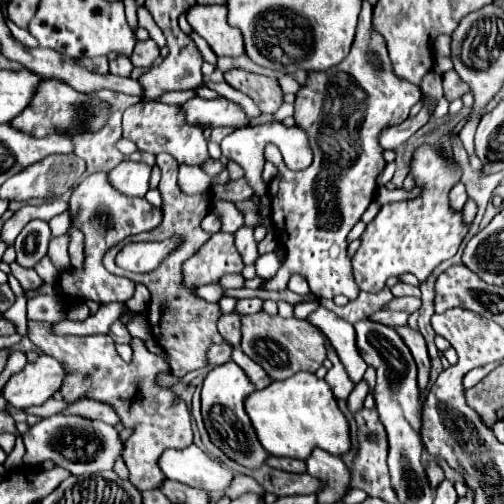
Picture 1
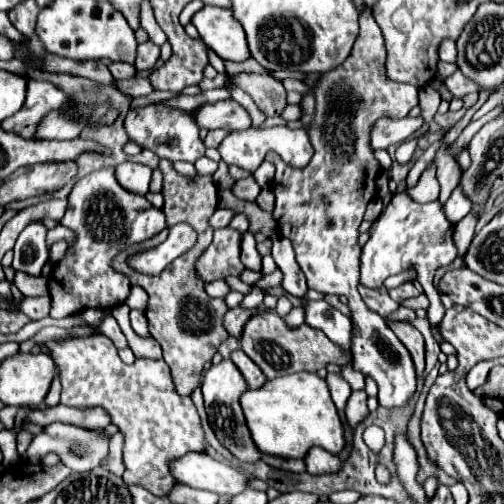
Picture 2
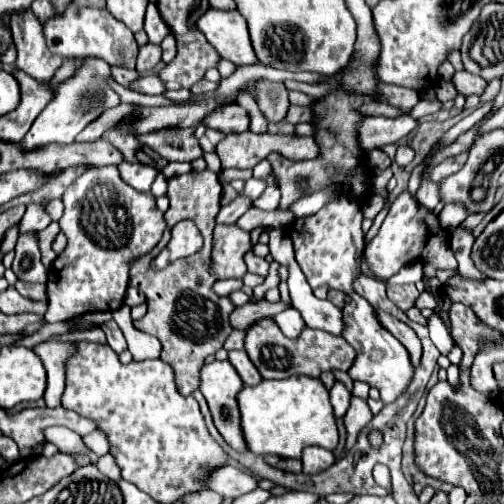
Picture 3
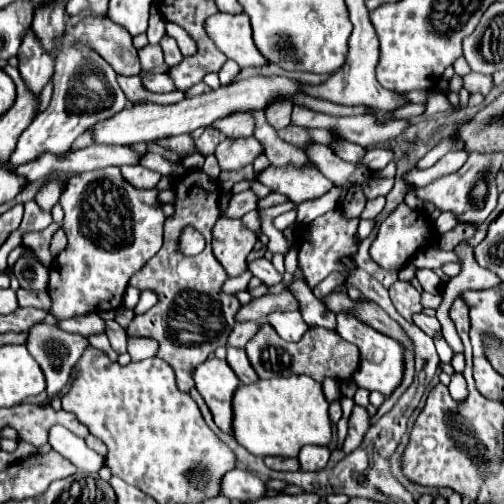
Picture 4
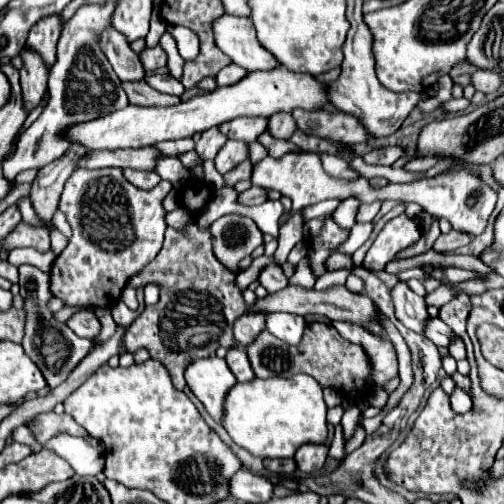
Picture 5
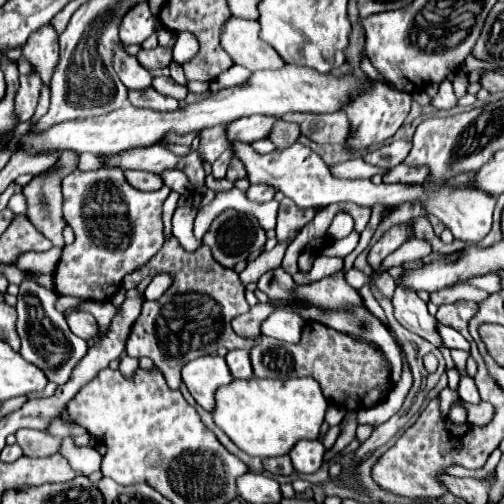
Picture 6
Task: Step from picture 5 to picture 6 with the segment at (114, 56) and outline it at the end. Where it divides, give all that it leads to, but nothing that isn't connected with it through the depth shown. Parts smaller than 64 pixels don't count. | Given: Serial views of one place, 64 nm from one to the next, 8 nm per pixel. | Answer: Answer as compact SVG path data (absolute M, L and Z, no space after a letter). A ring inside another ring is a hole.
M124 46L116 50L116 72L120 80L130 90L148 90L152 88L152 76L148 70L142 68L142 64L136 60L136 56L128 56L124 52Z

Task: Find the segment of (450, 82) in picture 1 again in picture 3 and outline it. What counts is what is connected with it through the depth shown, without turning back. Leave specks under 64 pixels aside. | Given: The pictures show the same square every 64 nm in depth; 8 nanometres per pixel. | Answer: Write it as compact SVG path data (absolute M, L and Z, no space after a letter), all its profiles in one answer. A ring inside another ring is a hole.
M456 72L454 84L456 84L456 90L464 96L470 96L470 94L482 96L484 88L488 86L488 82L482 76L476 76L476 74L470 74L470 72Z

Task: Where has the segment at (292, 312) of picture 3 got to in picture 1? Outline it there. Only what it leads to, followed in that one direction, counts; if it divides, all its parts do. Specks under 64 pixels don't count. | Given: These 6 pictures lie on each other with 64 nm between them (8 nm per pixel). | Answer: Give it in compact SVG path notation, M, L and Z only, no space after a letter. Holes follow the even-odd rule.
M302 302L298 306L294 306L294 318L304 320L310 312L314 312L318 308L318 302Z

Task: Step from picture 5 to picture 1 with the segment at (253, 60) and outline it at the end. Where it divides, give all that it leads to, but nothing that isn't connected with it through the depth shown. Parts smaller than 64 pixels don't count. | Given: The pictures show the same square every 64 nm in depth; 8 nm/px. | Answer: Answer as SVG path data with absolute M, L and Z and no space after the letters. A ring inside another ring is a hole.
M196 4L188 12L188 24L208 42L216 56L238 58L244 54L242 32L228 24L226 14L226 6Z

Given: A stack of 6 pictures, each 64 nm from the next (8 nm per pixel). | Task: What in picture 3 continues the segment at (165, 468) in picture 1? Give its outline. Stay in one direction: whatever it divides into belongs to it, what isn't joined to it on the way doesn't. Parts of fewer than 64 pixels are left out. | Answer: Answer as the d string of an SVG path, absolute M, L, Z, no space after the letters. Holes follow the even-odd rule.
M232 464L224 466L224 468L218 468L216 472L212 472L208 476L208 486L222 494L224 498L238 498L242 494L248 494L252 490L258 488L258 480L256 476L252 476L250 472L244 472Z

